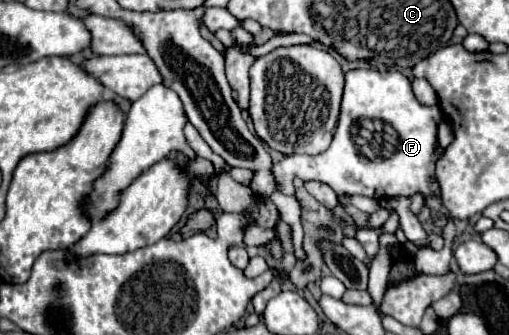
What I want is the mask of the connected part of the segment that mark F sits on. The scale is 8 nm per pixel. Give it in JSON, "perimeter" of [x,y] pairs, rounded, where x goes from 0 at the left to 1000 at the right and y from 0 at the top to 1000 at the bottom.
{"perimeter":[[[694,206],[678,218],[678,272],[670,301],[666,367],[654,403],[654,421],[642,451],[627,463],[564,463],[556,481],[544,487],[544,504],[532,499],[540,528],[544,570],[556,582],[576,576],[576,528],[595,540],[619,534],[642,546],[658,576],[690,576],[690,582],[717,582],[729,594],[749,594],[764,582],[811,582],[827,576],[847,588],[843,528],[855,522],[855,487],[862,463],[855,463],[859,433],[859,373],[866,367],[870,343],[859,313],[835,319],[827,313],[807,266],[807,242],[792,230],[784,212],[741,212],[741,206]]]}

